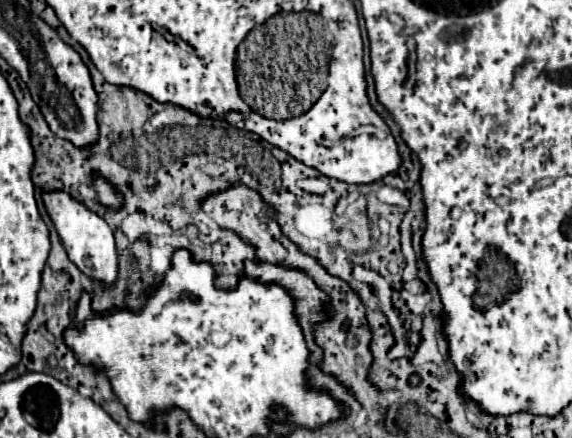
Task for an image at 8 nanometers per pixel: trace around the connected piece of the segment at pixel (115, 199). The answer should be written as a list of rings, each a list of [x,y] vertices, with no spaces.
[[[97,179],[97,181],[93,183],[93,187],[95,187],[95,193],[97,193],[99,203],[109,205],[109,207],[119,207],[119,205],[121,205],[121,195],[119,195],[107,181]]]

